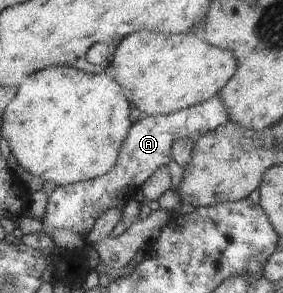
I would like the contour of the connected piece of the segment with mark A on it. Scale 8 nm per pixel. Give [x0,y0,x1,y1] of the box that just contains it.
[41,97,228,239]

